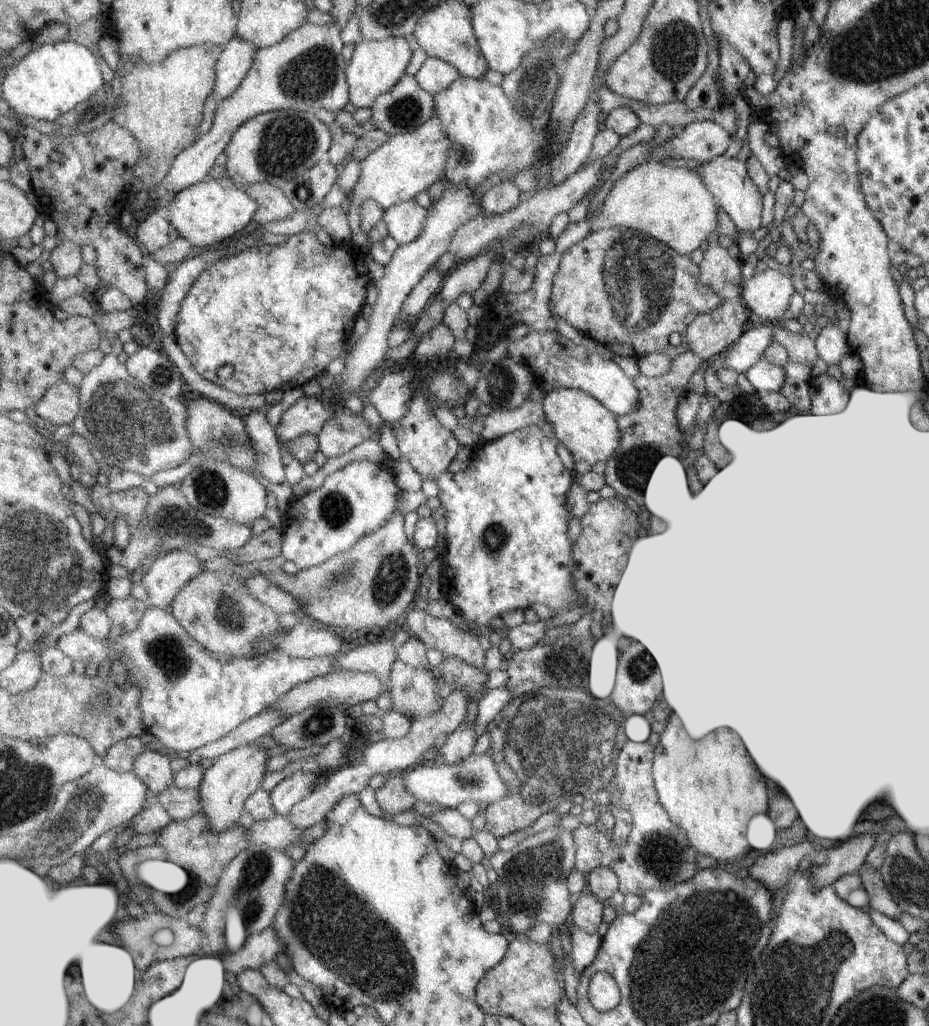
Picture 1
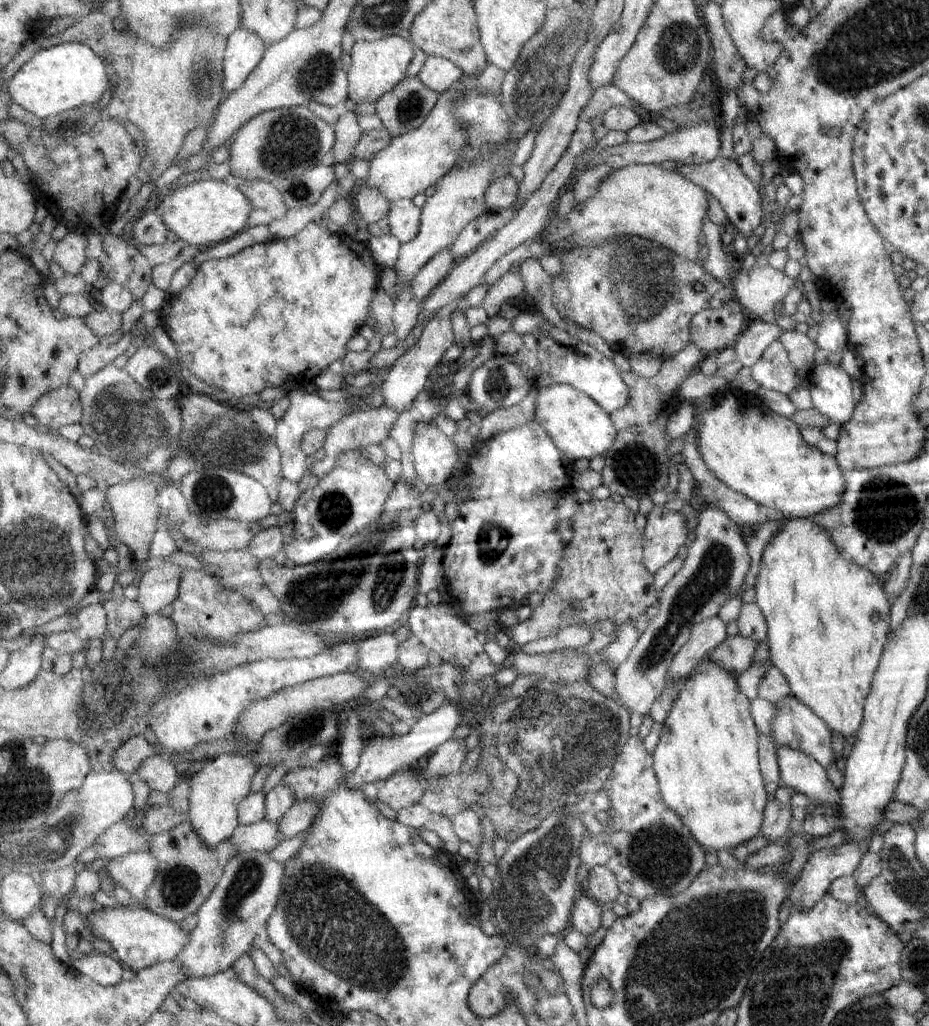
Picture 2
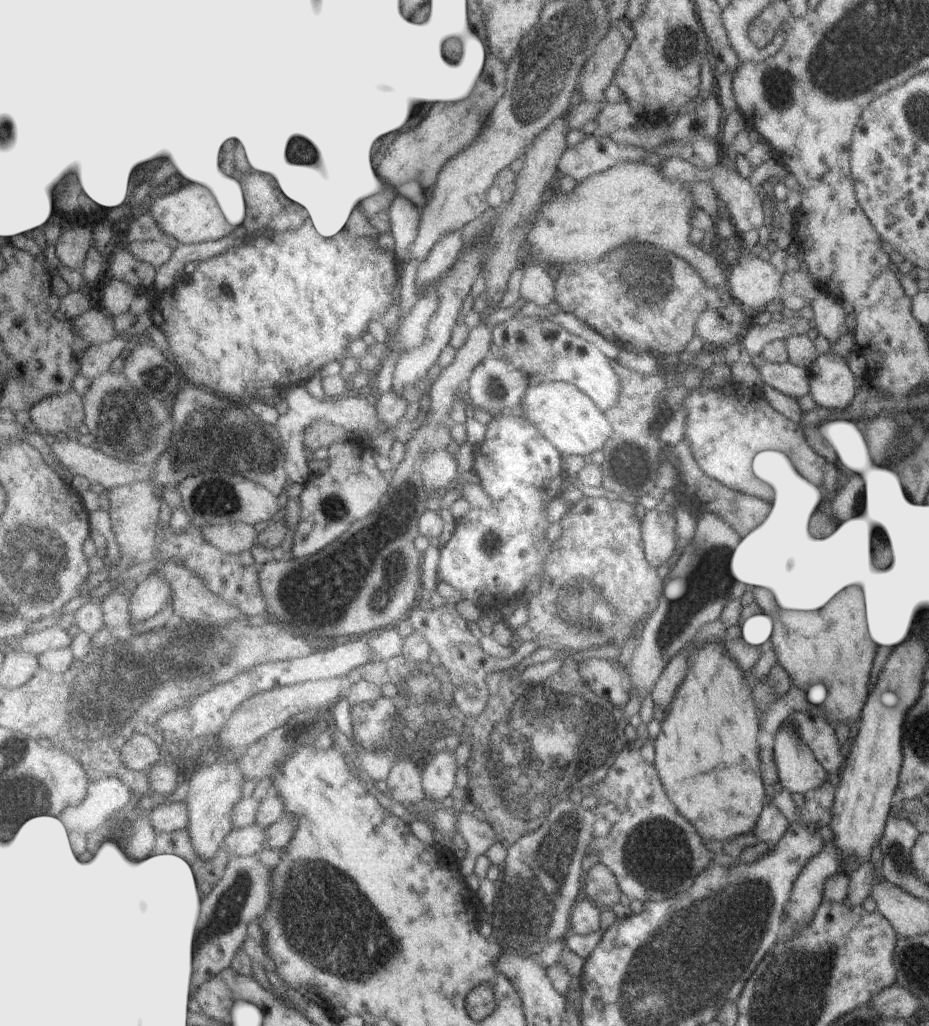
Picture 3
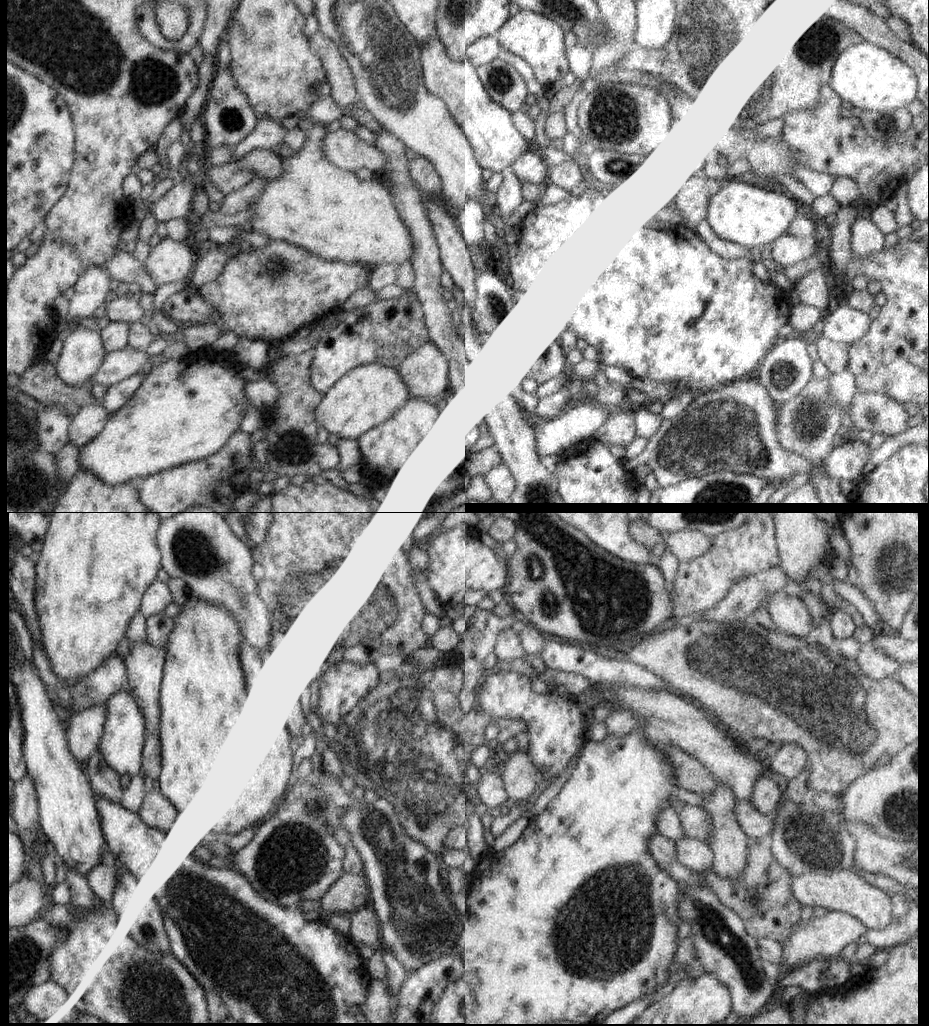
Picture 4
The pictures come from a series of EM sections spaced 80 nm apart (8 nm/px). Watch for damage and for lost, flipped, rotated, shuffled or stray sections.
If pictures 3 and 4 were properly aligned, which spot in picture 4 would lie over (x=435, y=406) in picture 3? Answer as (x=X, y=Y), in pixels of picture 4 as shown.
(x=510, y=410)

